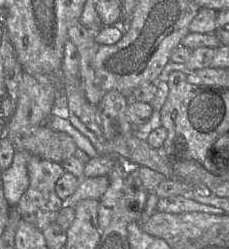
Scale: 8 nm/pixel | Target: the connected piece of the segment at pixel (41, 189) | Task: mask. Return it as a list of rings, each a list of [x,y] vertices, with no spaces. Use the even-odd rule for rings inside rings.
[[[30,155],[27,160],[29,186],[16,204],[21,218],[43,231],[56,222],[64,201],[55,192],[57,180],[65,173],[60,163]]]

